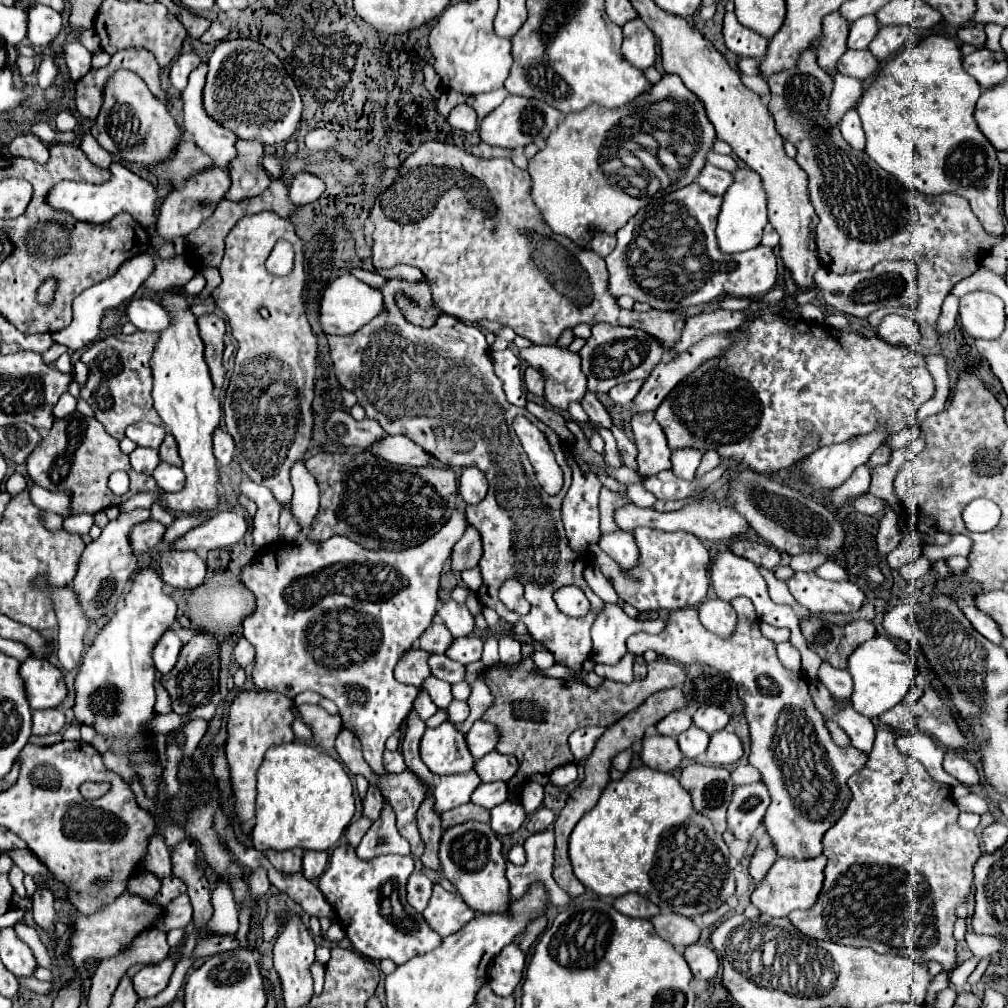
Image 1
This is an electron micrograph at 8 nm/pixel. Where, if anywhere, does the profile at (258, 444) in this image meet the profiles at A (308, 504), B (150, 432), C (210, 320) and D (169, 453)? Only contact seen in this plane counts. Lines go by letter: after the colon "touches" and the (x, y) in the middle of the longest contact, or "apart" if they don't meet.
A: touches (291, 482)
B: apart
C: touches (223, 315)
D: apart

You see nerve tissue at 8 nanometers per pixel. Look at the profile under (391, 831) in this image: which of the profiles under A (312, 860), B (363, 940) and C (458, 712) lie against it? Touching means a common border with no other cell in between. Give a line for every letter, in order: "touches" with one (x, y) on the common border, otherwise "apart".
A: apart
B: touches (379, 854)
C: apart

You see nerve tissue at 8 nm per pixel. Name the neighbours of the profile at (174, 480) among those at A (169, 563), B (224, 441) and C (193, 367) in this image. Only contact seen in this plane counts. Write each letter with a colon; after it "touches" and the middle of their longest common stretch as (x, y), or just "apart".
A: apart
B: apart
C: touches (183, 486)

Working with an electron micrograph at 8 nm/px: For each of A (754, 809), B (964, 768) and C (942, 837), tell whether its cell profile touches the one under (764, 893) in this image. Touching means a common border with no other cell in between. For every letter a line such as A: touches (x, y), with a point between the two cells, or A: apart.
A: apart
B: apart
C: touches (819, 892)

